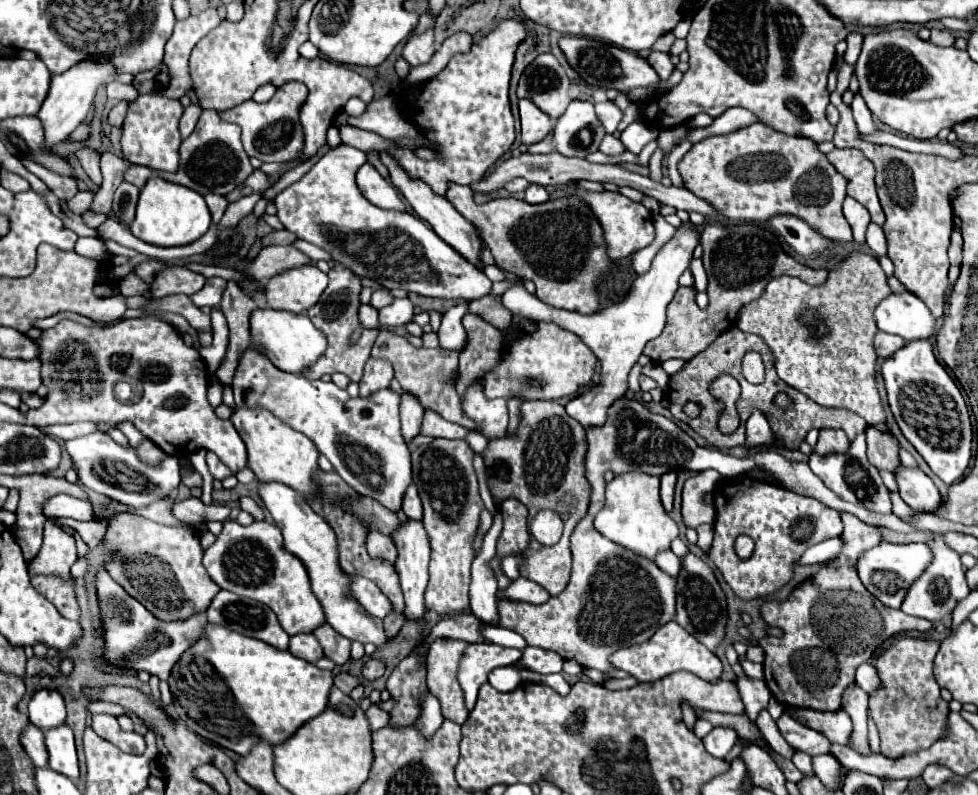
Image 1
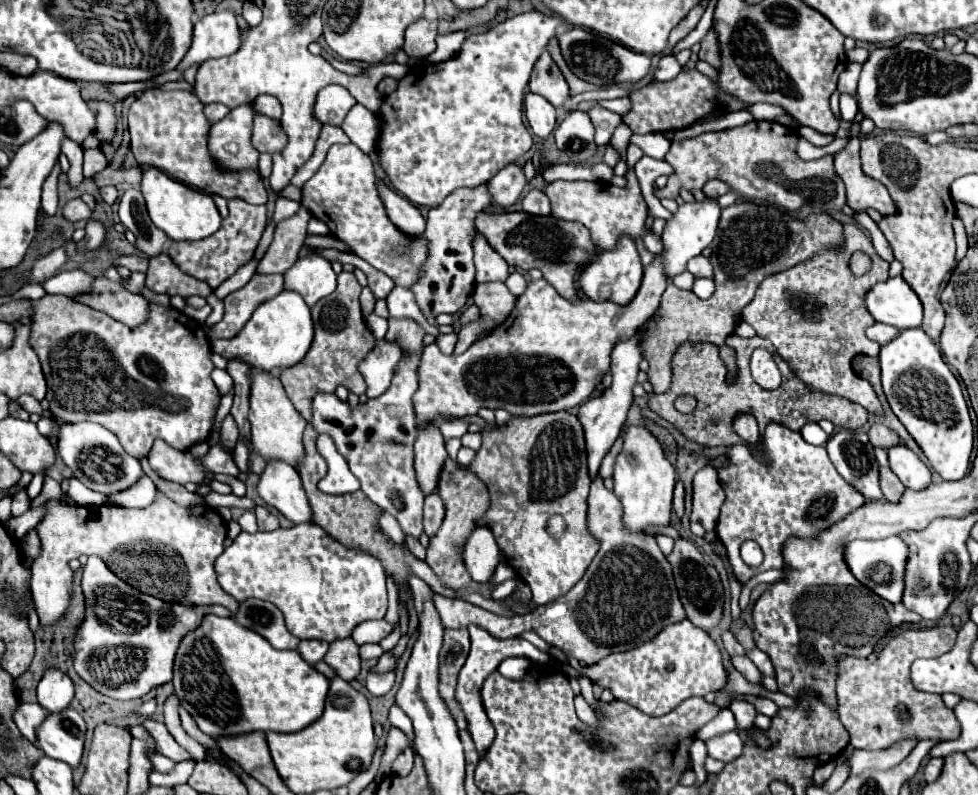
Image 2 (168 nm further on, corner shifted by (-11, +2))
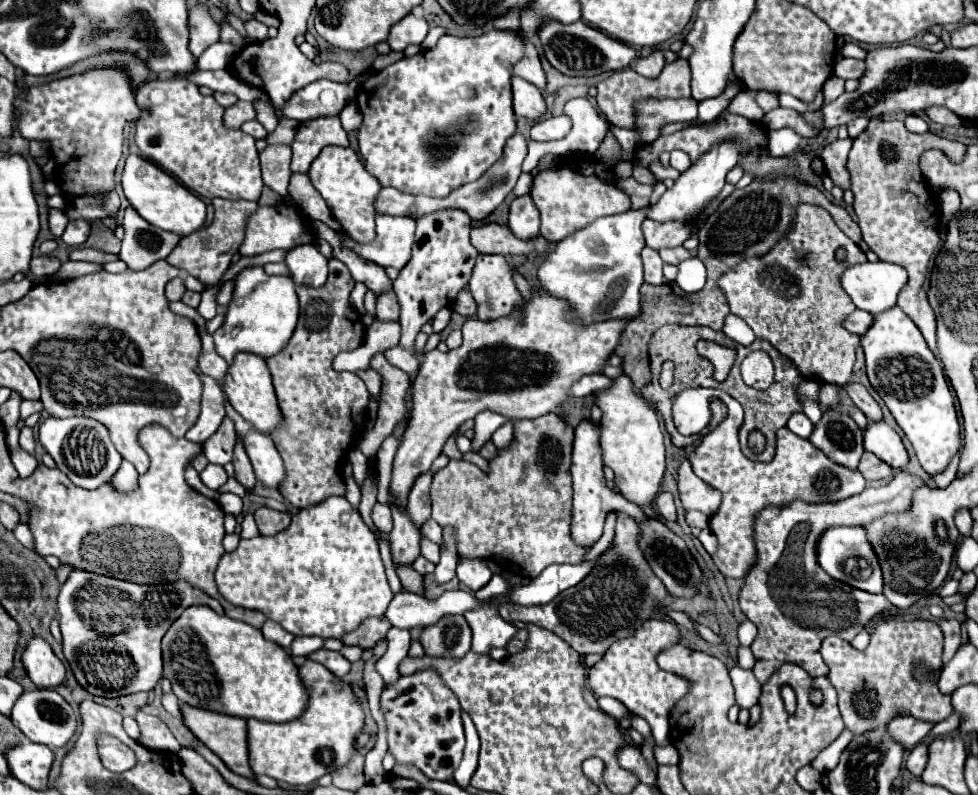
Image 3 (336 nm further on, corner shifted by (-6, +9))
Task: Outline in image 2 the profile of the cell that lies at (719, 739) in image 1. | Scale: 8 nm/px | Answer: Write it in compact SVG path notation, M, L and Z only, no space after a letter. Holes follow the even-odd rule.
M735 700L735 702L731 704L731 712L733 712L735 718L737 718L737 730L739 730L739 732L745 732L745 728L753 726L753 720L755 720L755 716L757 716L755 706L753 706L751 702L747 702L747 700Z

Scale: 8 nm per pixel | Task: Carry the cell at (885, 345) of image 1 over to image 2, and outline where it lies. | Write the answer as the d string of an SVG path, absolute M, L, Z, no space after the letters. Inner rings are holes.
M875 322L873 326L869 326L867 328L867 332L865 332L871 340L875 340L875 342L879 342L879 344L887 344L889 340L893 340L897 334L899 334L899 330L897 328L893 328L893 326L887 326L887 324L881 324L881 322Z

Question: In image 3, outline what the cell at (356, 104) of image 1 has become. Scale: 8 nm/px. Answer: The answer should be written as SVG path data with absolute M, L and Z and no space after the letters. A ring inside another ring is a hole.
M348 103L348 105L340 111L338 117L340 117L340 123L342 123L342 127L344 127L346 133L358 131L358 127L360 127L360 123L362 123L362 113L358 111L358 107L356 107L354 103Z

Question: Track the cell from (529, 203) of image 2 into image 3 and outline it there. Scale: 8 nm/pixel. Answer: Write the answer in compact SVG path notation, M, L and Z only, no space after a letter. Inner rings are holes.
M522 195L512 201L508 225L520 239L532 239L538 235L540 211L530 195Z

